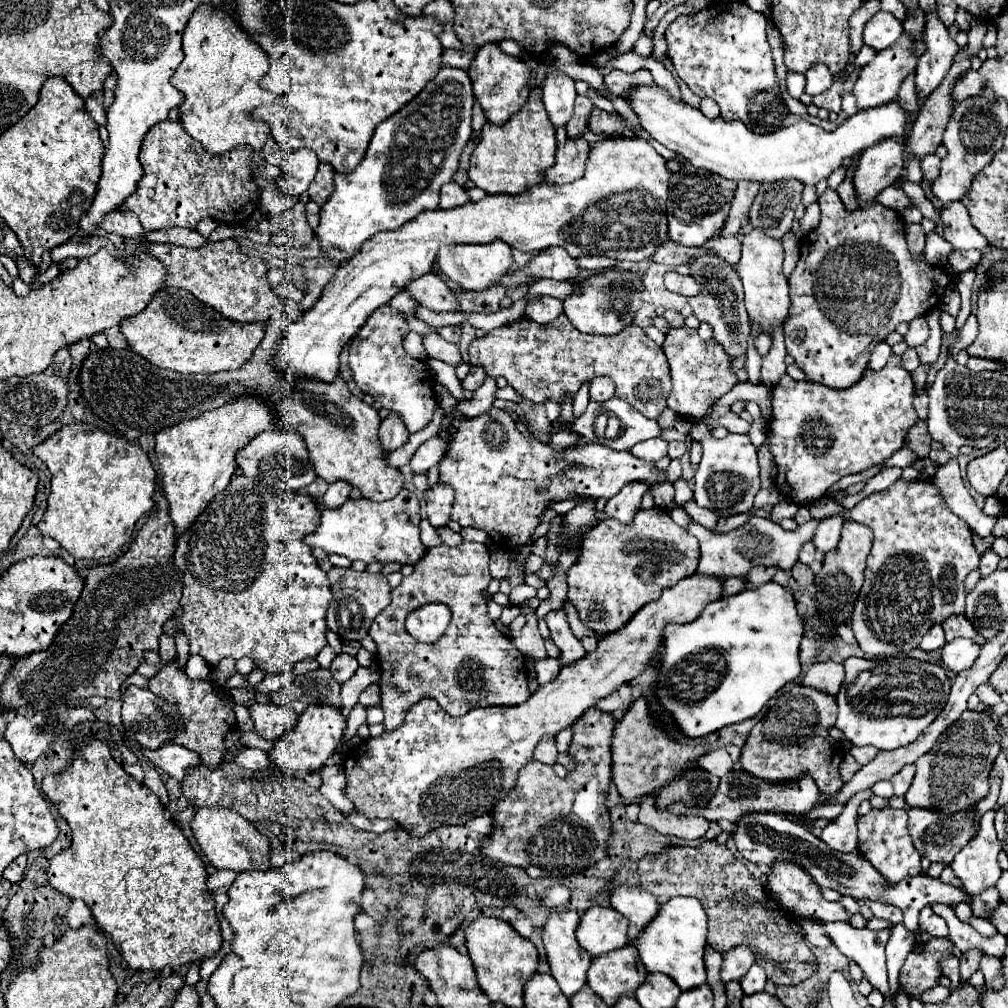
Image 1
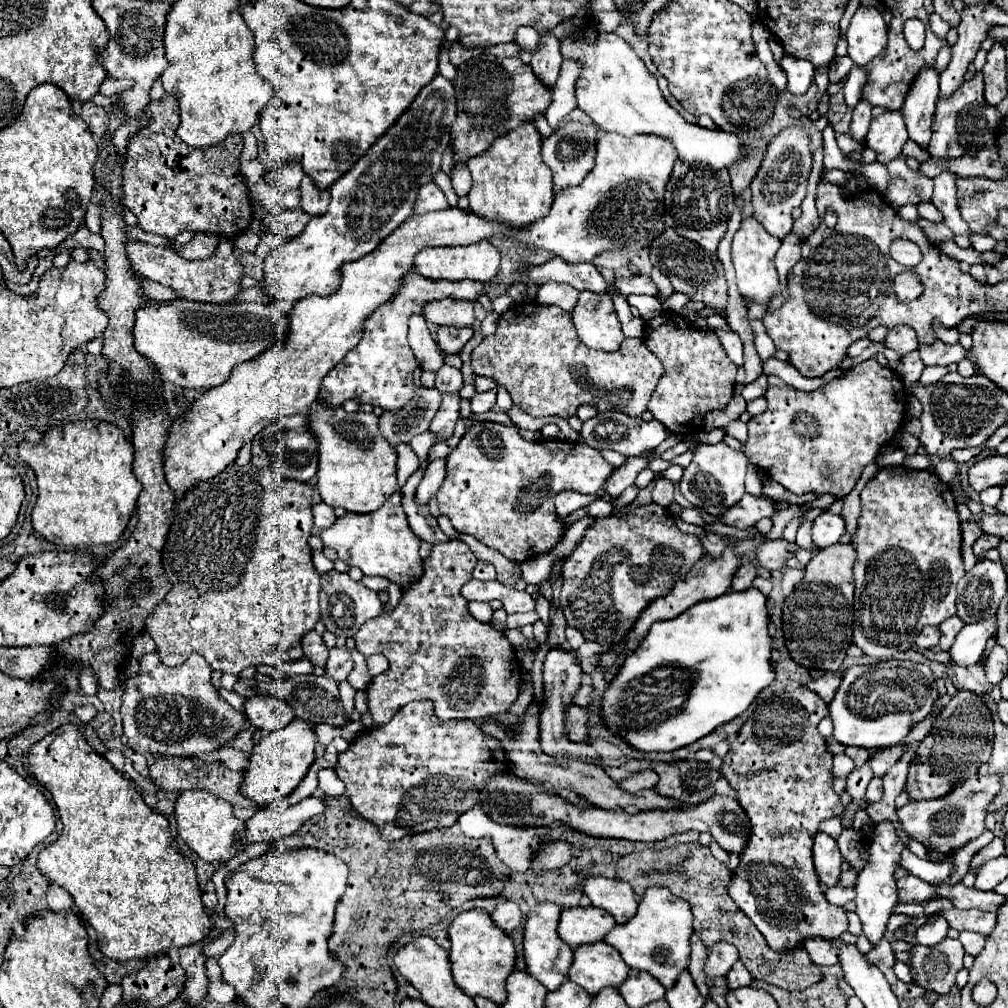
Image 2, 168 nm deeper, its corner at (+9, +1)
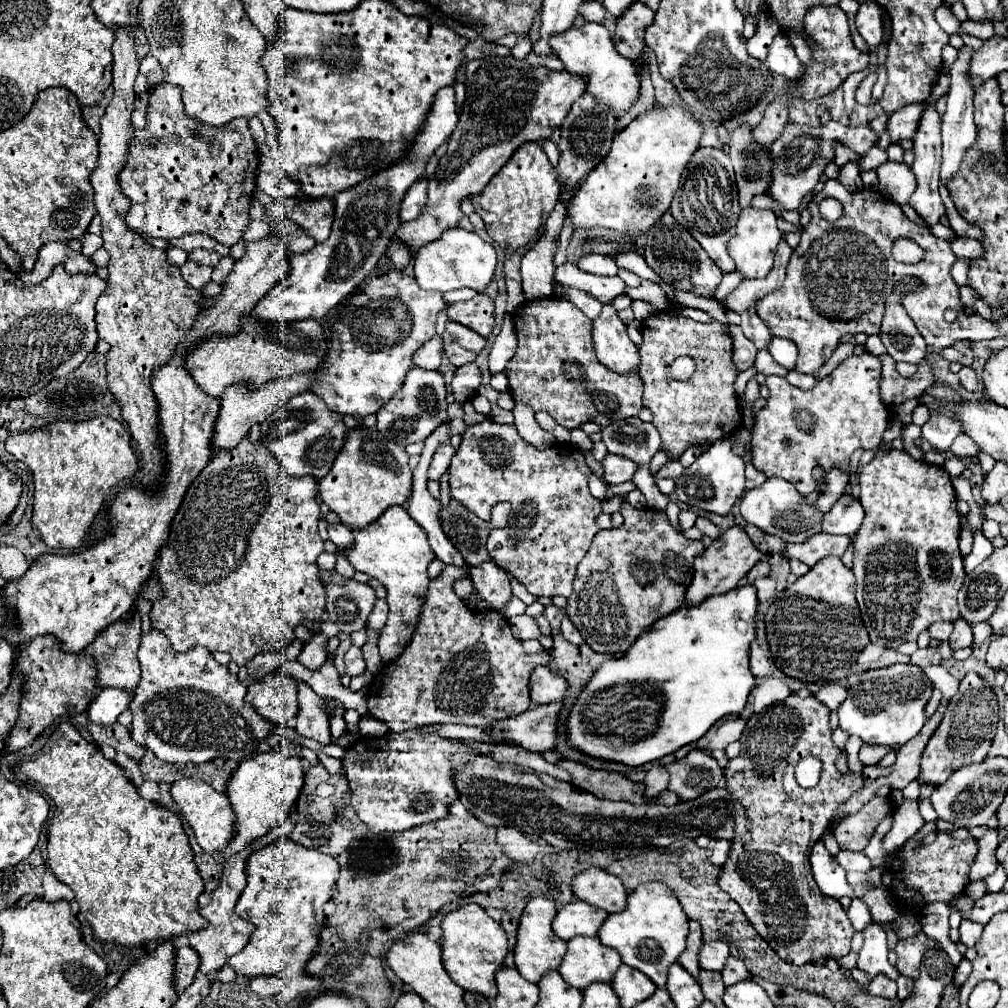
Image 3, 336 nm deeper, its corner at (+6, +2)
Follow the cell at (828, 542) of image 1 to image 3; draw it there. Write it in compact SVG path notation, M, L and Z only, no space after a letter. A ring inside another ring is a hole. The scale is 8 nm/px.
M842 495L836 505L824 515L822 531L832 535L856 535L862 519L862 505L852 495Z

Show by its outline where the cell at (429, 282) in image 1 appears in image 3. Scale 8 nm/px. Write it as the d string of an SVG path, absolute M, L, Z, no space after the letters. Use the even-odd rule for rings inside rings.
M484 295L484 299L456 301L446 307L446 315L450 321L470 327L472 331L488 337L494 327L494 301Z

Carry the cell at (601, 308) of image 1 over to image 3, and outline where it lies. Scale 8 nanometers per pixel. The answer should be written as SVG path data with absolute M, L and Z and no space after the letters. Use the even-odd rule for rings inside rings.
M604 305L598 319L594 319L592 339L598 361L606 367L618 373L628 373L638 367L638 347L630 341L626 325L612 305Z

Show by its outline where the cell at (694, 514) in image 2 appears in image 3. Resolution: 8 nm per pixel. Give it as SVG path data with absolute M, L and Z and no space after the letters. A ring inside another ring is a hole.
M698 517L698 519L696 519L696 527L698 527L704 535L708 535L708 537L712 537L712 539L718 537L716 525L714 525L710 519L706 519L706 517Z

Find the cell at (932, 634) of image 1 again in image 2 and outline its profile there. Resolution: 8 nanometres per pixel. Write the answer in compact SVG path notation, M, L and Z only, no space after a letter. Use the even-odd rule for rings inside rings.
M927 626L923 628L923 632L917 636L917 646L919 648L933 648L939 644L939 626Z

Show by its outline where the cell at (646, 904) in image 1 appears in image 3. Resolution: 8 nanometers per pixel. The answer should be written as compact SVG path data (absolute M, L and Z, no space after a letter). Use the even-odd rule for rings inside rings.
M588 867L572 879L572 889L580 901L600 907L608 913L620 913L626 909L628 893L622 879L602 871L598 867Z

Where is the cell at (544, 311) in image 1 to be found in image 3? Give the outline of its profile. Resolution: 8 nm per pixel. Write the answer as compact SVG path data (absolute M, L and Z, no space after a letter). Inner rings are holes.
M528 141L520 145L510 163L506 163L484 187L484 191L472 195L472 205L476 213L482 217L488 235L502 245L506 253L504 261L504 277L508 287L508 313L512 313L520 303L524 303L522 295L522 279L520 279L520 261L524 253L542 237L548 215L552 213L560 193L560 183L556 179L554 167L546 157L540 143Z

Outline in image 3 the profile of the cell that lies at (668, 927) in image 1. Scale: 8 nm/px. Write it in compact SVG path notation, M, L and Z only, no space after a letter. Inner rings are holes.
M642 883L628 895L628 909L622 913L608 915L606 923L598 933L604 945L610 945L620 951L622 961L628 967L634 967L646 973L660 989L666 987L668 969L678 961L682 949L686 947L688 937L688 917L678 903L676 895L662 883Z

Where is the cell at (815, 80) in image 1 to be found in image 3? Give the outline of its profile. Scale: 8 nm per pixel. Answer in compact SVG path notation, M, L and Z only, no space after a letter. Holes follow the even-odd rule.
M778 33L768 49L768 59L766 59L766 67L772 73L778 73L782 77L786 77L788 81L796 83L802 79L804 75L804 65L800 63L800 59L794 53L794 47L790 43L790 39L786 37L786 33Z

